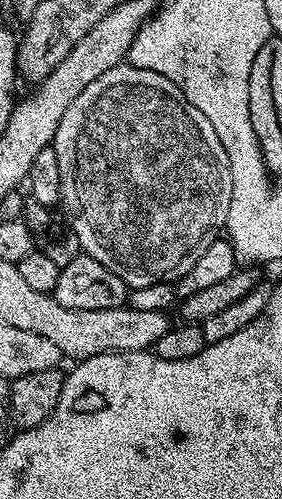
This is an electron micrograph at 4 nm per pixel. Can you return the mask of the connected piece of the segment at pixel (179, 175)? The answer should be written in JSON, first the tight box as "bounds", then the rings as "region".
{"bounds":[50,61,232,289],"region":[[[125,61],[114,69],[106,69],[106,73],[98,77],[98,81],[90,81],[90,85],[86,85],[86,89],[82,89],[82,93],[78,93],[78,97],[70,101],[70,109],[66,109],[62,116],[56,138],[50,145],[56,150],[58,174],[62,177],[60,203],[65,207],[63,210],[72,225],[72,232],[78,237],[81,252],[106,265],[110,273],[122,277],[122,281],[130,289],[159,283],[175,285],[183,275],[190,273],[190,268],[198,262],[198,257],[202,257],[202,253],[206,253],[206,249],[210,249],[210,245],[214,245],[214,241],[221,238],[222,232],[228,226],[232,182],[230,161],[226,161],[226,149],[222,149],[222,141],[218,141],[218,133],[214,133],[210,121],[206,121],[206,116],[199,109],[194,109],[190,101],[186,101],[182,89],[178,89],[178,85],[166,81],[166,77],[150,69],[138,69]]]}

